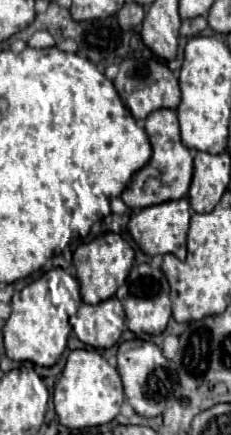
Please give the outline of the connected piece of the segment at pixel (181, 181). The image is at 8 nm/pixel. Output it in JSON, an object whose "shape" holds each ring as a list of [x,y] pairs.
{"shape":[[[157,109],[145,119],[145,131],[151,141],[153,155],[147,161],[145,167],[141,167],[137,173],[133,173],[131,181],[121,193],[121,199],[127,207],[139,209],[149,205],[159,205],[161,201],[171,199],[183,199],[187,197],[191,177],[193,177],[193,155],[191,151],[181,143],[179,135],[179,121],[175,109]]]}

